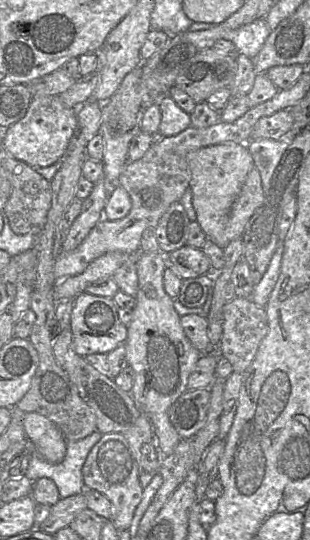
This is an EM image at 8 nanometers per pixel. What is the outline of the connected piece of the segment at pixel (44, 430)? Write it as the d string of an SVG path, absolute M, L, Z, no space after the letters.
M26 412L23 414L23 426L29 439L29 449L35 449L49 463L63 461L67 440L60 429L45 416Z

